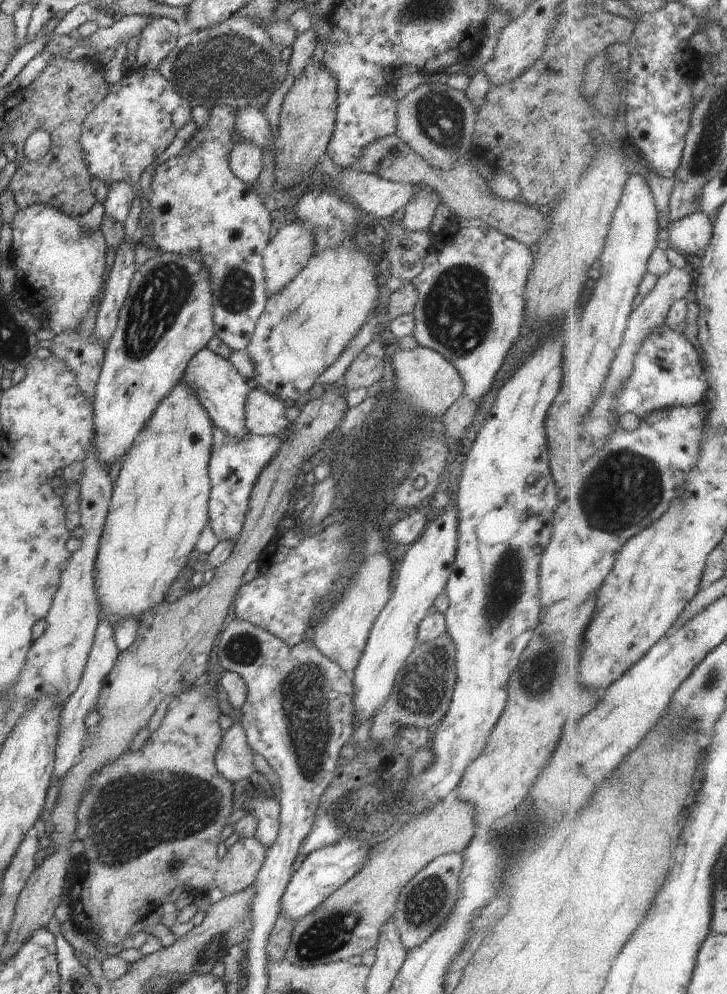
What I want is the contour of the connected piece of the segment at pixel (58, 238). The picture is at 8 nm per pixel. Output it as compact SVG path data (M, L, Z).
M96 202L88 212L73 217L53 206L34 203L20 208L10 223L13 240L9 248L9 262L15 270L14 293L18 293L29 306L39 305L42 308L36 316L43 322L43 328L48 328L55 335L78 331L84 314L92 308L93 301L100 296L102 288L105 288L104 263L108 246L99 228L99 219L103 216L104 208L102 203Z

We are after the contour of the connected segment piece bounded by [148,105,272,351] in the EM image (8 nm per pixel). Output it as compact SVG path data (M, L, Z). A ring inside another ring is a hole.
M216 105L211 110L210 120L208 124L198 127L196 133L190 138L186 146L183 148L182 152L176 156L172 157L165 163L157 166L154 170L154 175L152 177L151 190L148 194L148 200L151 206L151 228L153 231L152 239L156 250L162 253L174 253L180 255L181 257L191 257L195 261L203 264L203 267L207 270L212 293L212 306L213 306L213 331L228 348L232 351L235 350L245 350L245 348L250 344L251 336L253 335L256 323L258 322L260 315L265 311L265 304L268 301L266 283L265 283L265 270L263 267L263 252L266 245L270 242L270 228L272 228L272 223L270 219L270 212L264 203L261 203L260 198L257 196L256 190L252 185L248 183L243 183L240 180L235 180L231 178L229 170L229 152L233 149L235 145L232 142L232 134L238 133L235 130L235 112L237 108L232 108L228 105Z

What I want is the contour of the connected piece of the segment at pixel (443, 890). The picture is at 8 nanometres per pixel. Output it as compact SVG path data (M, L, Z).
M448 853L432 859L400 891L393 912L393 921L399 932L402 946L408 951L426 942L436 929L451 915L459 899L459 876L463 858L460 853Z

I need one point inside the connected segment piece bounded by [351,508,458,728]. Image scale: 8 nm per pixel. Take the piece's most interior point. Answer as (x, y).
(424, 570)

